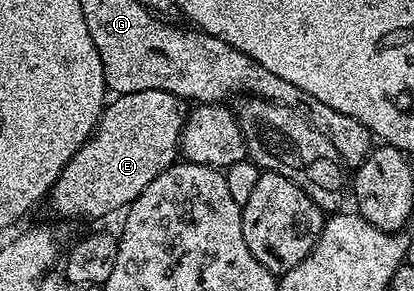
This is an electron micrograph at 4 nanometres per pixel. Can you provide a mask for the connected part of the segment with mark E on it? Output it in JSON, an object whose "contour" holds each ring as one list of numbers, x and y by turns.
{"contour":[[163,90,117,95,103,109,90,139,70,157,54,181,48,195,51,208,62,218,102,218,129,206,179,157,182,124,188,113,182,106,183,99]]}

